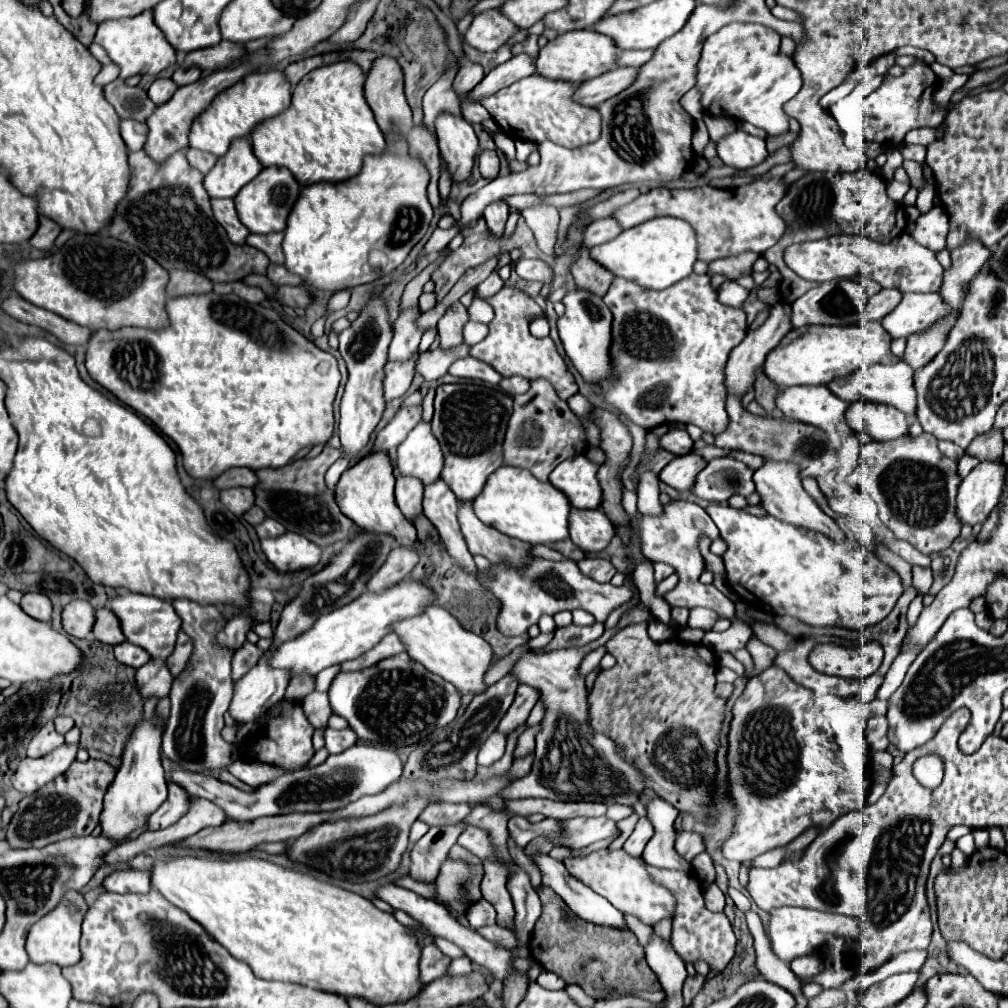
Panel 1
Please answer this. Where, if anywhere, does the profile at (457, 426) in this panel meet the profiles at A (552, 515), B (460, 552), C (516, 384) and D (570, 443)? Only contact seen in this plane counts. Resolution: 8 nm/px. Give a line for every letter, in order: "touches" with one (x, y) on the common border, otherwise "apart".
A: touches (485, 482)
B: touches (449, 488)
C: touches (504, 391)
D: touches (505, 431)

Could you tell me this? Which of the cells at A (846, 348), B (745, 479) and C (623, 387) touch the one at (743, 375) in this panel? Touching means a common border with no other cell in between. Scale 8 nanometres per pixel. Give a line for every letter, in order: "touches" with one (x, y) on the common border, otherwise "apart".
A: touches (775, 347)
B: apart
C: touches (727, 360)

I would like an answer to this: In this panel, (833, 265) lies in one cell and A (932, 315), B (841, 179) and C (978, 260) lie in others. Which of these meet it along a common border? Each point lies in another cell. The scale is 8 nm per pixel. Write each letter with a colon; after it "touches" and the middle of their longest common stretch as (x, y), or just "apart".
A: touches (920, 292)
B: touches (828, 237)
C: touches (942, 281)

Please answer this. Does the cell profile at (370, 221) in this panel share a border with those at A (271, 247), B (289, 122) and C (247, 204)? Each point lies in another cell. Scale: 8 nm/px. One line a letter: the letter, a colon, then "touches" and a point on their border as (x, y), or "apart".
A: touches (282, 248)
B: touches (356, 173)
C: touches (292, 207)

